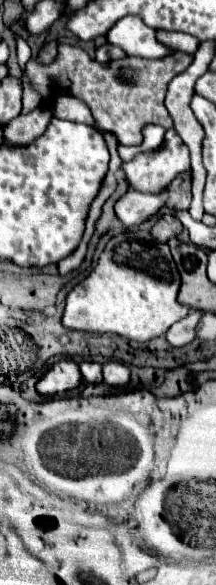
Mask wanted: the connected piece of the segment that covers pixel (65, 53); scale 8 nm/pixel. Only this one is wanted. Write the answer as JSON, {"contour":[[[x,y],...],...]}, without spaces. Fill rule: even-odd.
{"contour":[[[60,44],[58,56],[52,64],[44,66],[40,62],[30,60],[22,74],[22,114],[32,112],[40,104],[48,106],[52,100],[66,92],[66,78],[70,96],[84,100],[96,118],[96,124],[112,132],[120,144],[138,146],[142,144],[142,130],[148,124],[160,124],[166,130],[172,128],[172,120],[168,110],[164,108],[164,96],[168,82],[184,72],[192,62],[190,54],[174,52],[162,60],[144,60],[144,58],[122,58],[110,64],[98,64],[90,60],[90,56],[77,46]],[[62,90],[62,92],[60,92]]]}

